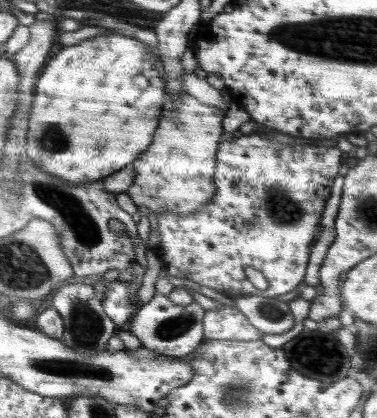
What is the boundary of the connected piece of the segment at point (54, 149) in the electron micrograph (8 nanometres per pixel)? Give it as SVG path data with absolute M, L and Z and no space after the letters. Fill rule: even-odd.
M104 32L76 46L59 48L56 56L43 67L35 86L25 148L32 163L47 174L58 174L57 178L65 182L89 185L137 161L140 154L152 145L150 142L156 136L166 102L165 68L150 52L150 45L116 32ZM136 76L144 76L150 84L146 88L138 88L132 82Z

